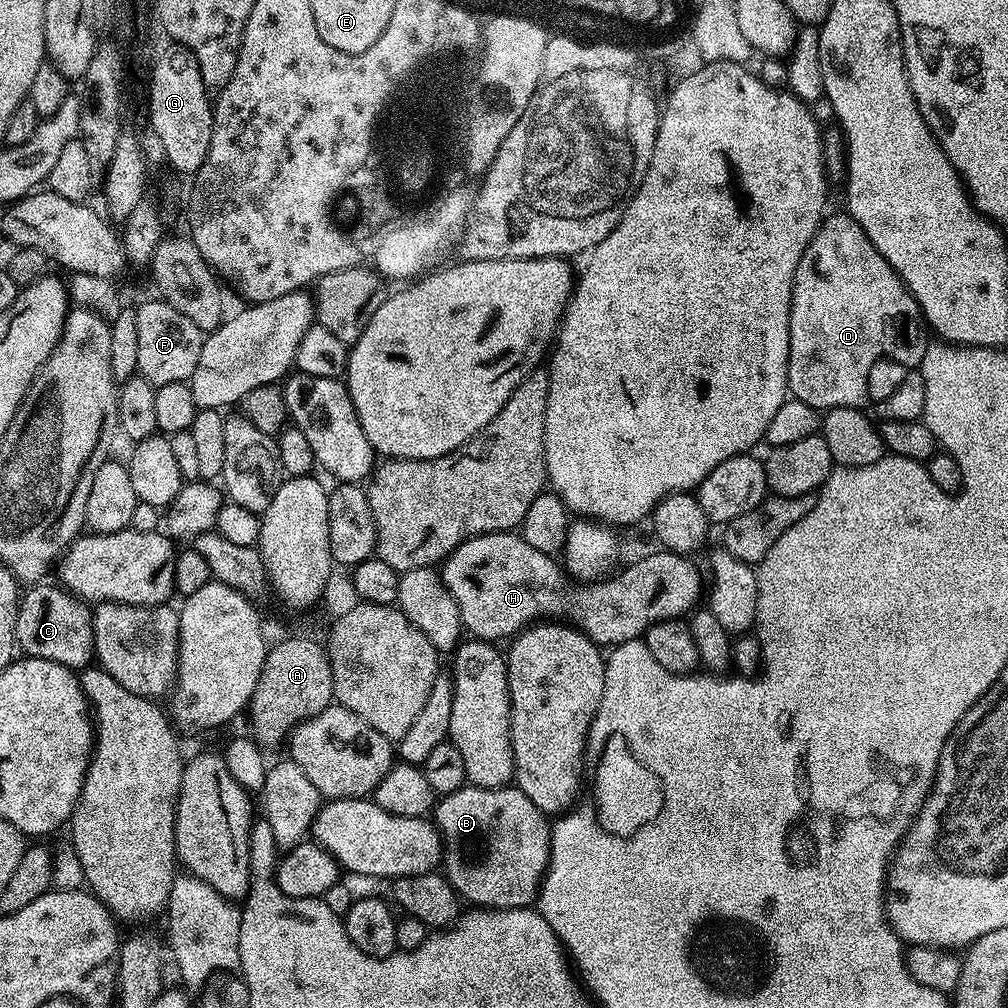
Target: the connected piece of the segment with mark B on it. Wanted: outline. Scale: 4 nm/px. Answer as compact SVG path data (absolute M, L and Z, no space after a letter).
M465 786L459 792L451 792L449 796L443 797L435 805L434 823L440 832L440 839L443 841L444 855L442 857L442 872L457 897L469 900L469 905L478 908L526 908L537 899L540 891L540 882L544 878L544 871L548 868L548 842L550 839L550 820L545 812L538 810L526 794L515 786L505 786L502 788L478 788L475 786Z

